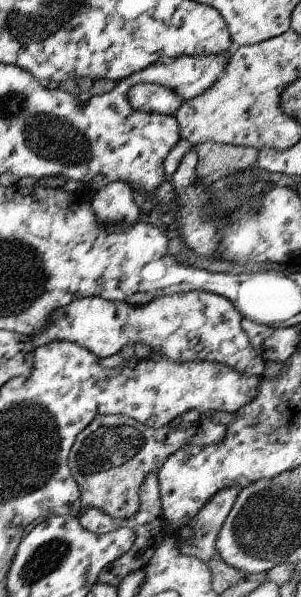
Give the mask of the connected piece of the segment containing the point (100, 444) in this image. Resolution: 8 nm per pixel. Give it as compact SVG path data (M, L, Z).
M99 415L95 417L91 424L78 434L69 456L71 471L73 471L74 478L77 479L79 484L79 491L81 491L81 496L79 496L79 501L82 502L81 509L97 507L109 516L112 525L128 519L138 511L140 484L148 474L157 474L170 454L187 445L207 446L217 444L226 438L227 429L227 425L214 424L209 418L187 428L174 429L169 424L156 429L145 426L134 418L125 415Z

